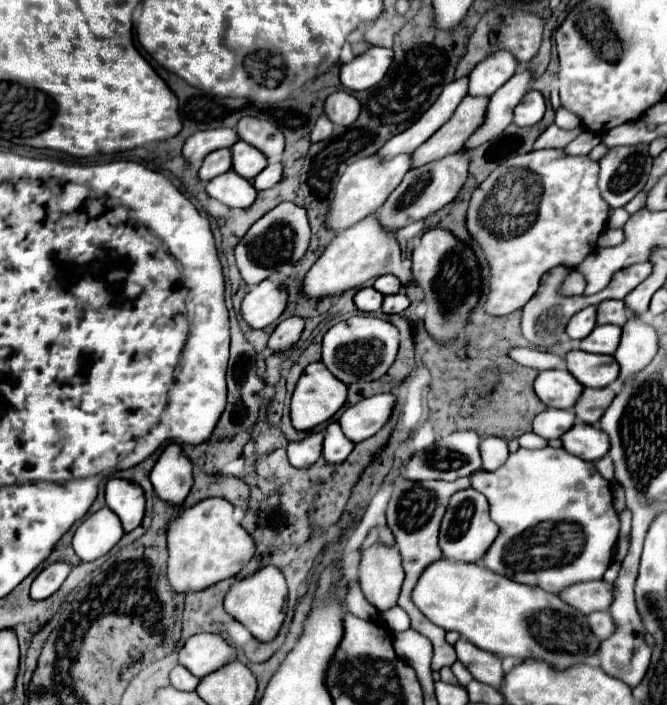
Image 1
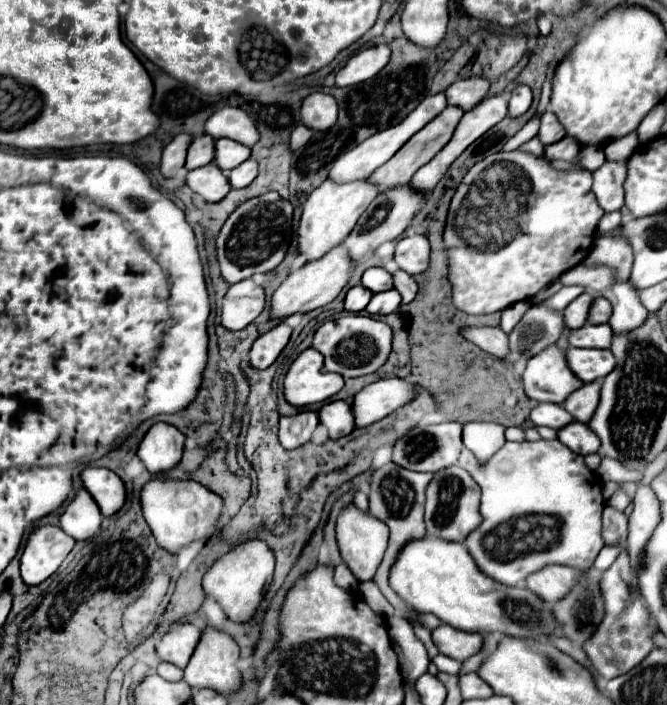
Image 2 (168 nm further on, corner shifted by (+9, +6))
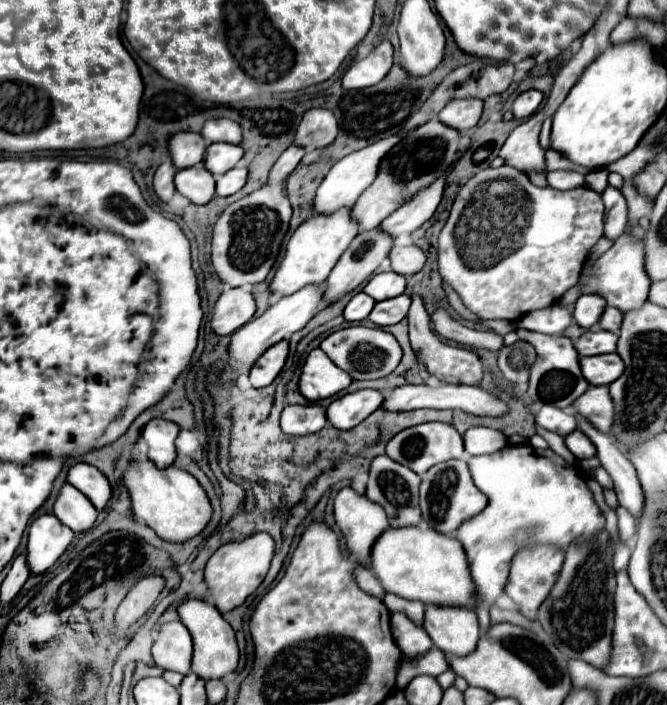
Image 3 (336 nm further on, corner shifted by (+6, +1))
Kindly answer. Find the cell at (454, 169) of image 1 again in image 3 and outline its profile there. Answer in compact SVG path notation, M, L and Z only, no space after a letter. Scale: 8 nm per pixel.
M379 228L373 230L363 230L355 236L355 240L351 242L351 246L343 252L343 256L339 258L339 262L335 264L335 268L331 270L329 278L327 278L327 286L325 286L325 302L337 302L341 296L345 296L347 292L355 290L359 284L363 284L365 280L369 280L369 276L379 268L379 264L389 256L389 250L393 246L393 236L385 234Z

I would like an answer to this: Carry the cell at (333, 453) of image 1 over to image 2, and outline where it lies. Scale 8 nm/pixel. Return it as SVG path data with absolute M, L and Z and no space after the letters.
M330 401L320 411L322 425L328 427L330 439L340 439L354 429L354 417L352 417L352 405L350 401Z

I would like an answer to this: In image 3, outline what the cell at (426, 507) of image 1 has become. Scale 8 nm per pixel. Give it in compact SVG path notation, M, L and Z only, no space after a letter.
M379 456L371 464L369 472L369 484L367 484L367 498L371 502L377 502L387 512L391 528L405 528L405 526L417 526L421 522L421 508L419 508L419 486L421 476L409 470L407 466L393 462L389 456Z

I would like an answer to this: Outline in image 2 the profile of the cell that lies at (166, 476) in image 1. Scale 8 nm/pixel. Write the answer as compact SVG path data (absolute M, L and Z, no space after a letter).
M154 423L138 447L138 457L152 475L164 473L182 459L184 439L174 425Z

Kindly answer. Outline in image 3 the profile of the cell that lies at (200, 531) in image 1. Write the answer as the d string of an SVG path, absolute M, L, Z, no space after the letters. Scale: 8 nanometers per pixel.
M149 460L147 462L129 462L121 480L129 490L135 520L153 528L159 538L163 538L171 544L183 544L183 542L195 538L211 522L211 516L213 516L211 502L209 502L205 490L201 488L201 484L185 470L179 470L173 466L159 470Z

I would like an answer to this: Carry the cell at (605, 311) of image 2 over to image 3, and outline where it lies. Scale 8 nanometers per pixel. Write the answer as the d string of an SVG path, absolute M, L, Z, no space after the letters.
M607 306L603 316L599 318L599 328L601 330L609 330L609 332L619 332L619 326L621 326L621 320L623 320L623 314L619 314L619 310Z

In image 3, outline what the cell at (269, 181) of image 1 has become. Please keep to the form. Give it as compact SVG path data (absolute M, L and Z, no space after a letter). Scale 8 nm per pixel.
M245 166L233 168L227 174L219 176L217 178L217 196L231 196L231 194L239 192L245 186L247 176L249 176L249 170Z

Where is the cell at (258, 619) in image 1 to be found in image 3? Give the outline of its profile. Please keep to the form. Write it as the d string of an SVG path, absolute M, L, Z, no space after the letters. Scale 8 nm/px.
M265 532L253 534L241 542L223 544L209 558L205 566L205 584L209 586L209 592L215 600L215 606L221 610L221 614L227 614L239 608L259 588L259 584L269 572L271 558L273 558L273 538Z

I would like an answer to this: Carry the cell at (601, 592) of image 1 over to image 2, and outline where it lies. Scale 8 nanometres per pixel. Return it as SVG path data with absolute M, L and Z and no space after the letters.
M546 565L544 569L538 569L526 577L526 587L542 601L556 603L574 587L574 579L578 575L580 573L576 569L566 565Z

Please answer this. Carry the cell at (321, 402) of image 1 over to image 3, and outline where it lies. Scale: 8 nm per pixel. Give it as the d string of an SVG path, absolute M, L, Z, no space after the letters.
M315 348L309 352L301 370L301 378L299 378L299 392L309 402L317 402L333 394L339 394L349 384L351 384L351 378L343 370L339 370L323 354L323 350Z

